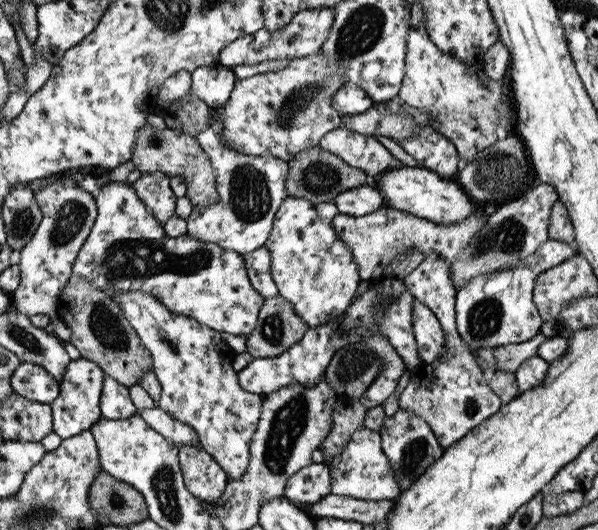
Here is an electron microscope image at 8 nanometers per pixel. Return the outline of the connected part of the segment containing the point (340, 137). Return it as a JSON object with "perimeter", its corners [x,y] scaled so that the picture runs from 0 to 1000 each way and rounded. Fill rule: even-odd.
{"perimeter":[[[574,238],[543,253],[543,260],[537,260],[533,275],[540,283],[567,294],[587,317],[607,321],[617,332],[620,351],[634,328],[671,313],[671,306],[664,306],[651,291],[651,283],[630,268],[630,260],[577,245]]]}

